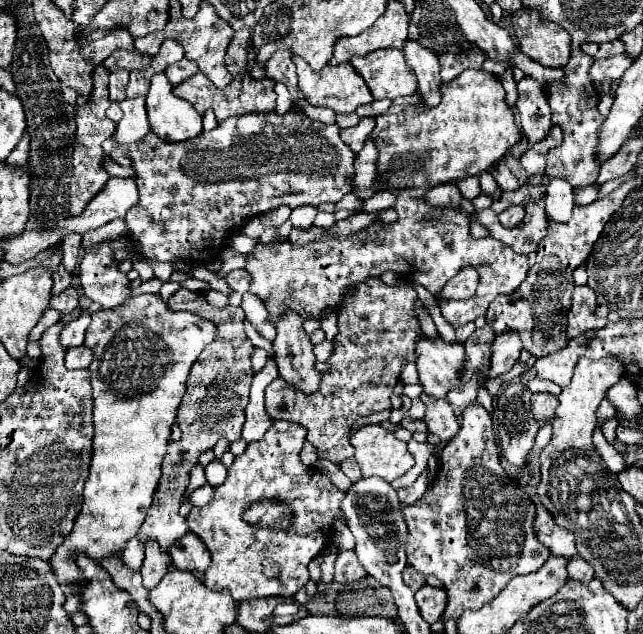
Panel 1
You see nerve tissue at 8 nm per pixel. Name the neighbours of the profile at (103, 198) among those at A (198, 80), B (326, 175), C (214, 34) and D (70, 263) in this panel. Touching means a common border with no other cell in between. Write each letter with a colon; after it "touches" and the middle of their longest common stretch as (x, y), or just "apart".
A: apart
B: touches (138, 198)
C: apart
D: touches (74, 232)

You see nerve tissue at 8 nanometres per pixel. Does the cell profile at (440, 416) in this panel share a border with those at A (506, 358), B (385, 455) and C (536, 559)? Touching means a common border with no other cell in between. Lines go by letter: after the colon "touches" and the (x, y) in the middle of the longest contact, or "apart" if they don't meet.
A: apart
B: apart
C: touches (456, 434)

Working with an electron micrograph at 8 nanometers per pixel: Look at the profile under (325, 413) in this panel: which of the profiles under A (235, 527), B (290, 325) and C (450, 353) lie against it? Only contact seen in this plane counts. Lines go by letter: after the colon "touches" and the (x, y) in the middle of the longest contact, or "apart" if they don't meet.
A: touches (296, 423)
B: touches (315, 391)
C: touches (415, 348)

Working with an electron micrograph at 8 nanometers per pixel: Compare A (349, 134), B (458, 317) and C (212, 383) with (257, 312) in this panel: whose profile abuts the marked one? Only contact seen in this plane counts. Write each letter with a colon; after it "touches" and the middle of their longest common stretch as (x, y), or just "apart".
A: apart
B: touches (265, 306)
C: touches (244, 311)

